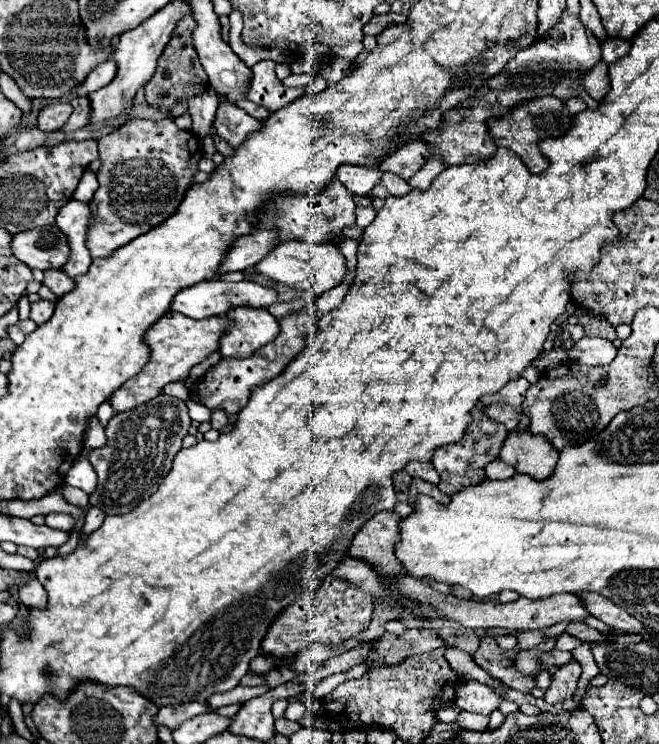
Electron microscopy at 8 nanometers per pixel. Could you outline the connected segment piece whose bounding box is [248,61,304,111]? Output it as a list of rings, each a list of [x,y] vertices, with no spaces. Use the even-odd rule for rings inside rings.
[[[274,61],[256,63],[252,67],[254,79],[252,79],[252,87],[248,91],[250,101],[254,101],[270,111],[278,111],[280,107],[286,107],[288,103],[292,103],[304,95],[304,89],[284,87],[276,77],[274,67],[276,67]]]

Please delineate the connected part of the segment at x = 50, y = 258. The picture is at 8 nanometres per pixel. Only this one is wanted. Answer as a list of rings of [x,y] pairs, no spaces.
[[[54,225],[12,235],[10,249],[30,269],[60,269],[68,261],[68,241]]]

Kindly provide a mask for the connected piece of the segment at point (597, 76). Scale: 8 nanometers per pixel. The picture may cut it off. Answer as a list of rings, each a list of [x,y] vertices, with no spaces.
[[[604,61],[596,63],[596,69],[592,69],[588,77],[584,77],[584,87],[586,93],[596,101],[602,101],[606,97],[606,93],[610,91],[610,79],[608,79],[608,65]]]

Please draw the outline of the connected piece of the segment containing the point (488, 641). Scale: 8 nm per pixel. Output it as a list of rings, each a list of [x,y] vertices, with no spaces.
[[[482,637],[480,647],[476,651],[476,663],[488,671],[490,677],[500,679],[504,685],[518,689],[522,693],[532,693],[534,689],[534,677],[524,677],[516,671],[516,667],[512,665],[512,657],[518,653],[518,649],[514,651],[502,651],[496,643],[494,637]]]

